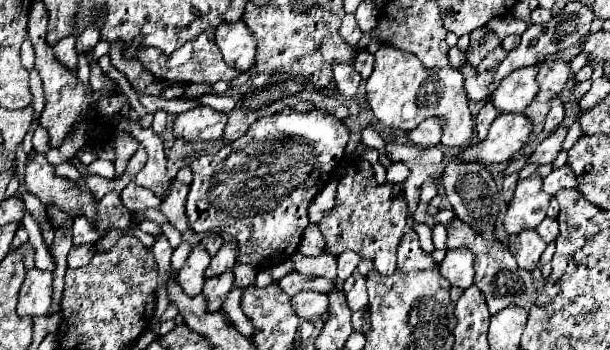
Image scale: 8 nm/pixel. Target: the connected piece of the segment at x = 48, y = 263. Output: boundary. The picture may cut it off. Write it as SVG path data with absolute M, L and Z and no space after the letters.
M29 239L29 243L35 247L35 267L37 269L53 269L53 259L51 259L43 239Z

